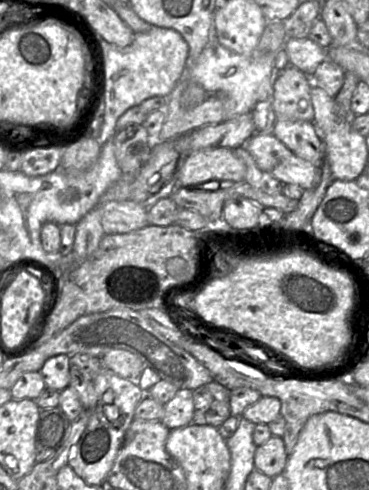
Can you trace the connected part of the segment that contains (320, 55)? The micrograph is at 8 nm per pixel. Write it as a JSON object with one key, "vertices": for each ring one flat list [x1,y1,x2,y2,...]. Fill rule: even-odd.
{"vertices":[[309,37,287,39,284,49,288,54,289,65,311,78,319,64,328,59,326,49,320,47]]}

